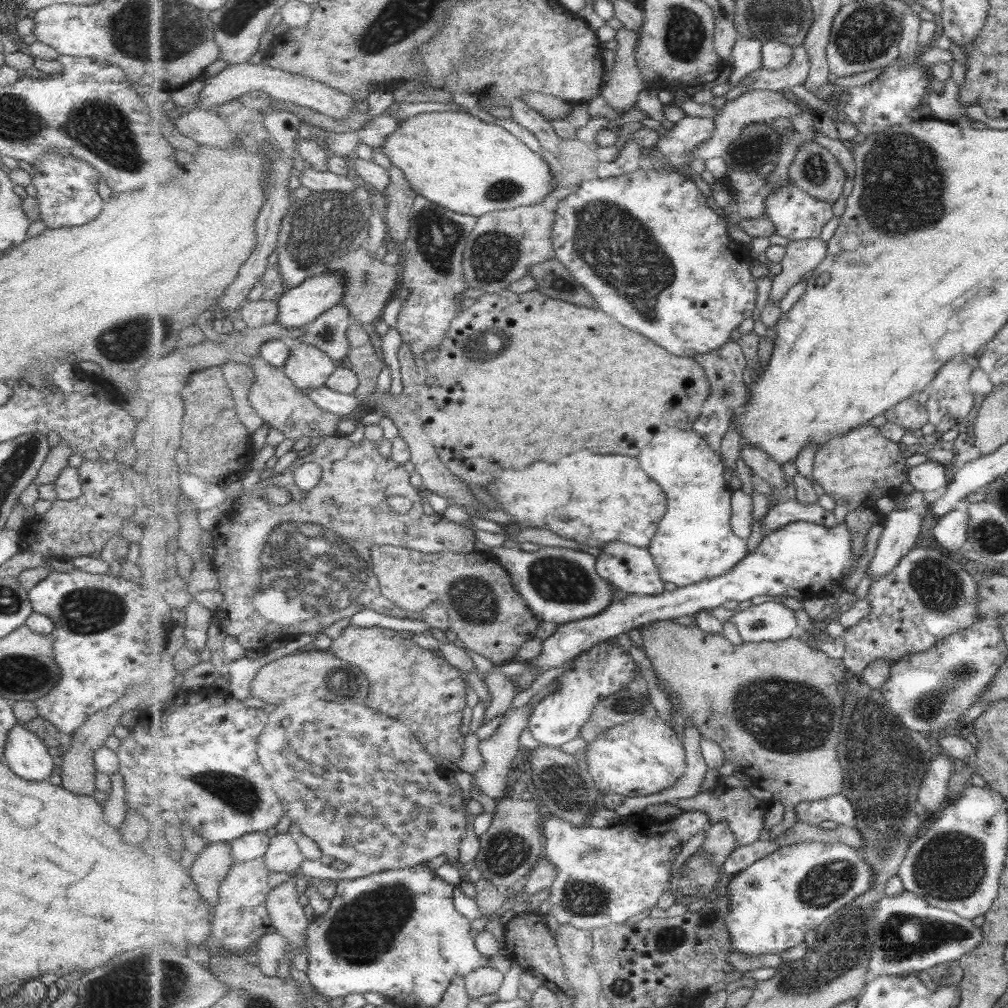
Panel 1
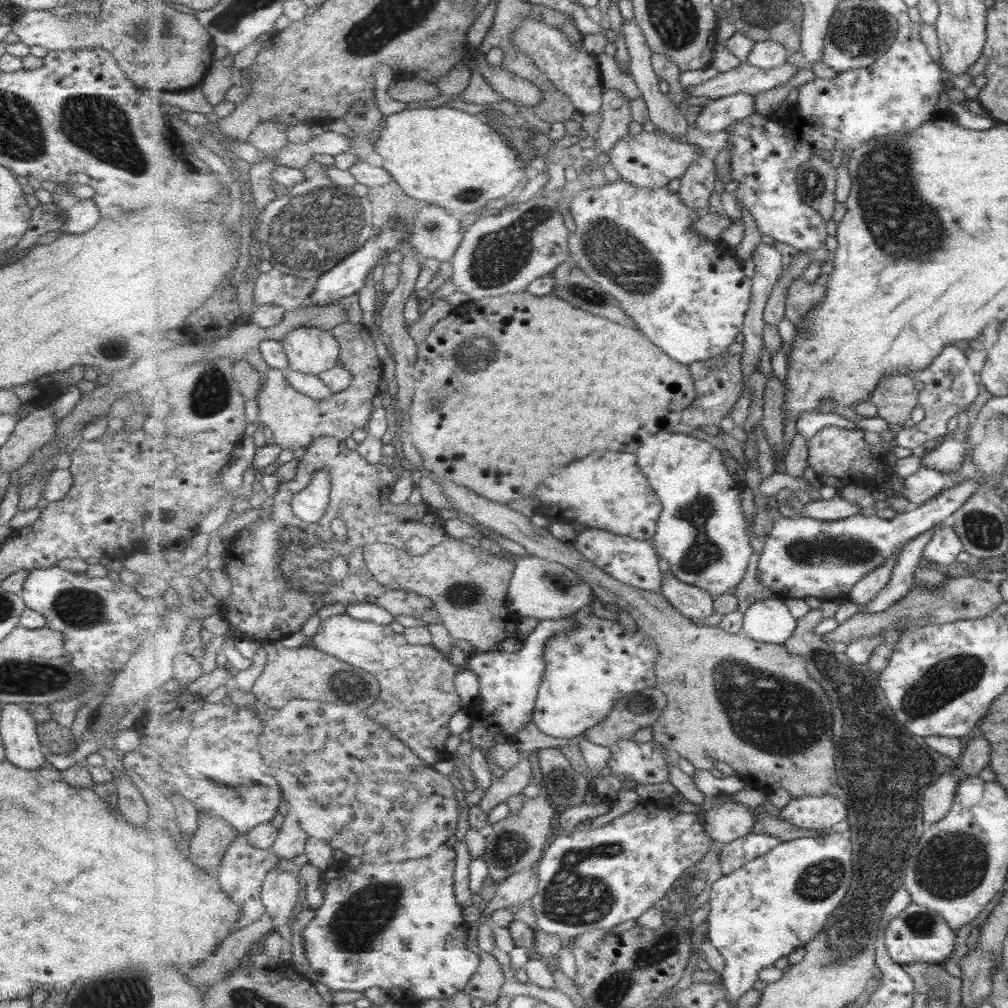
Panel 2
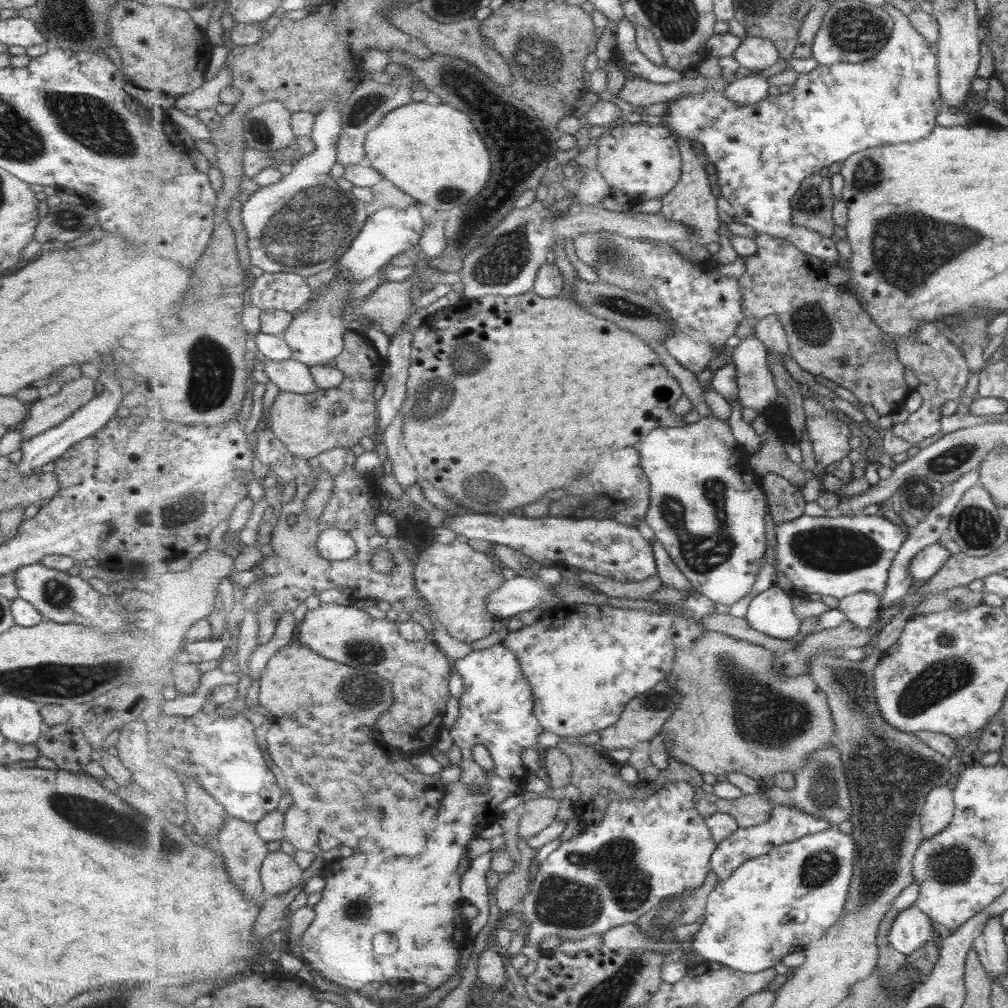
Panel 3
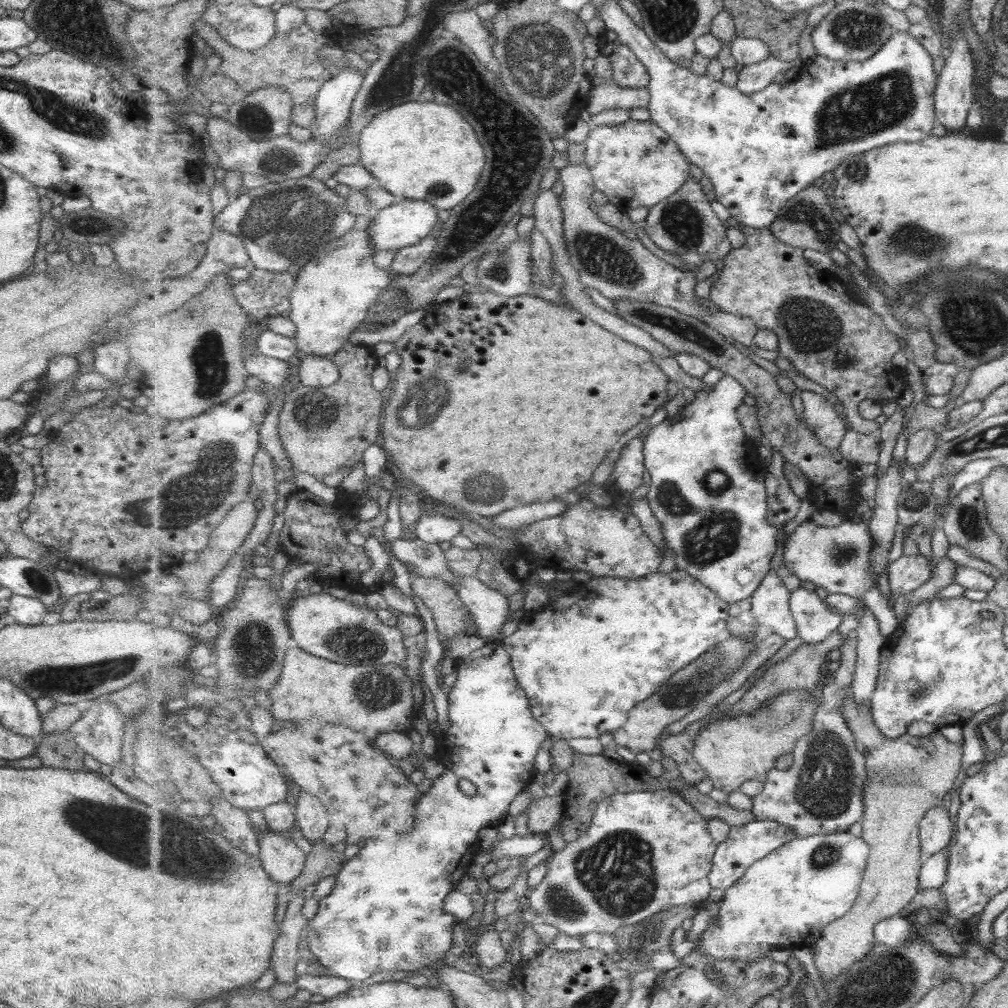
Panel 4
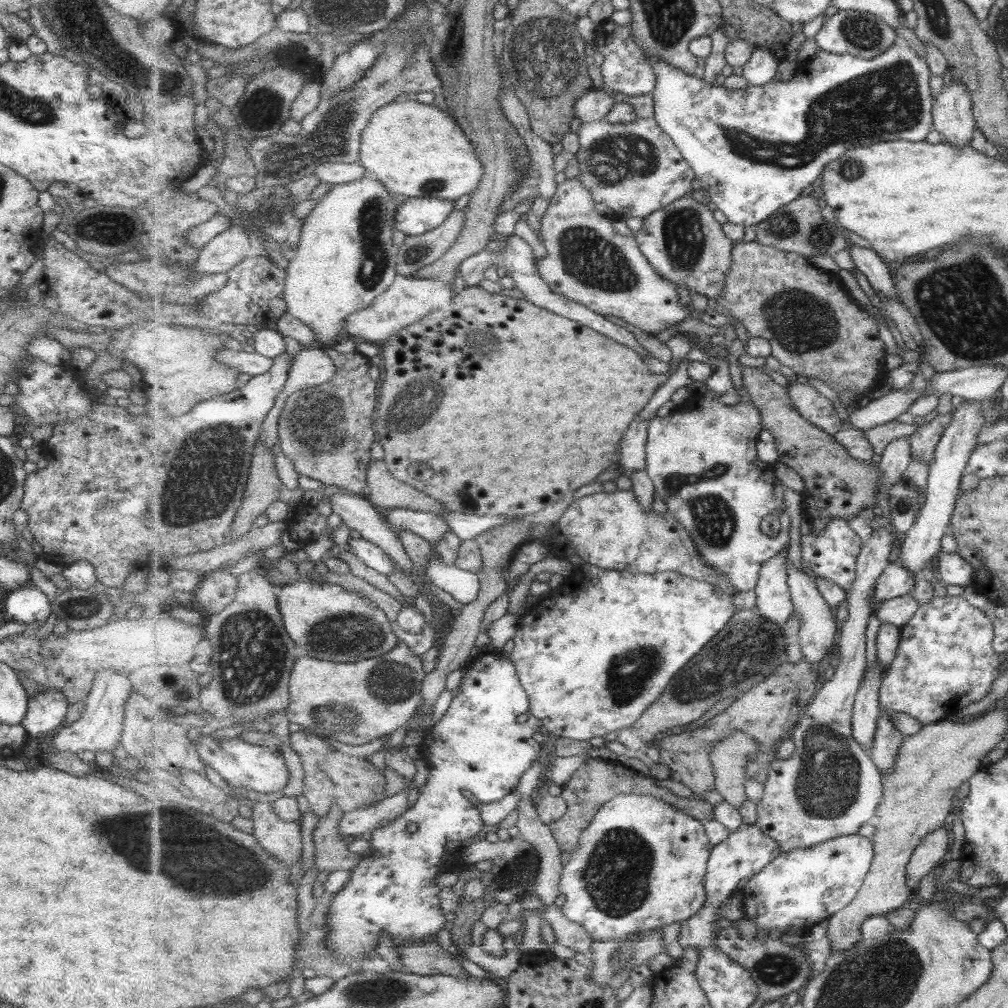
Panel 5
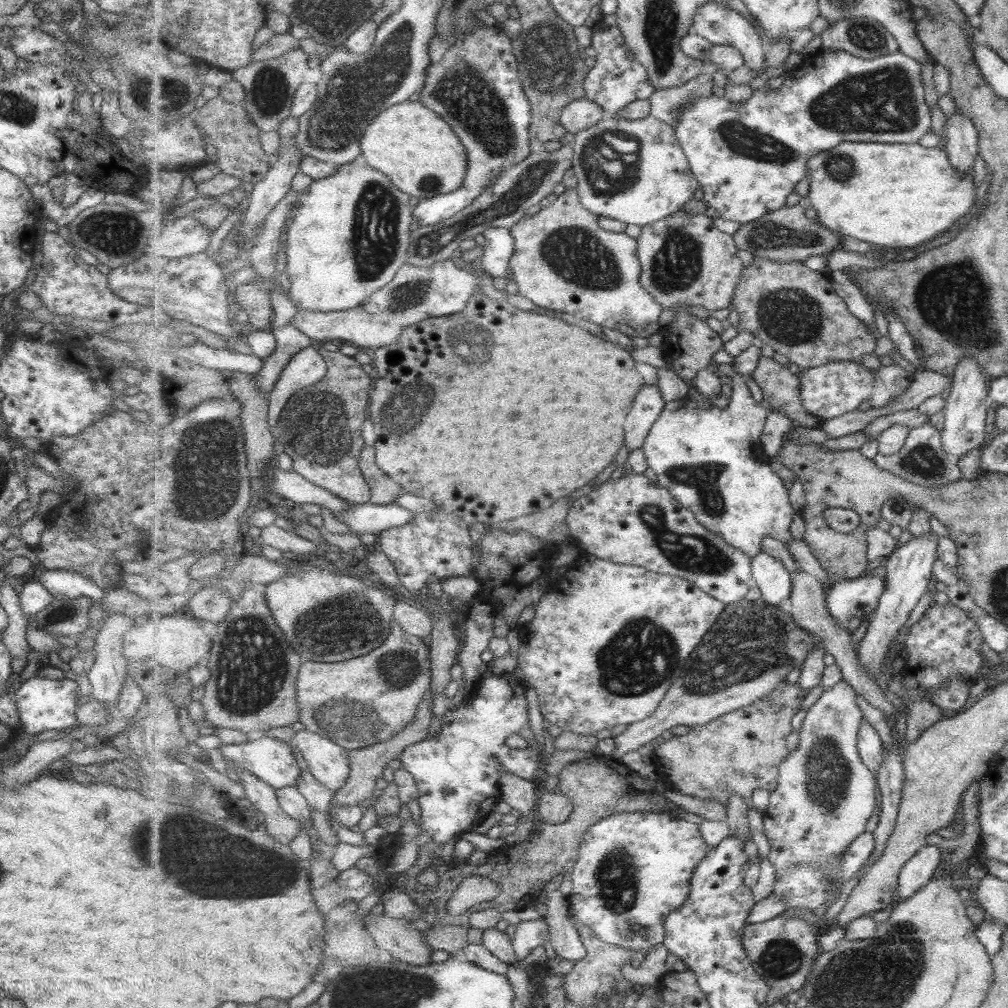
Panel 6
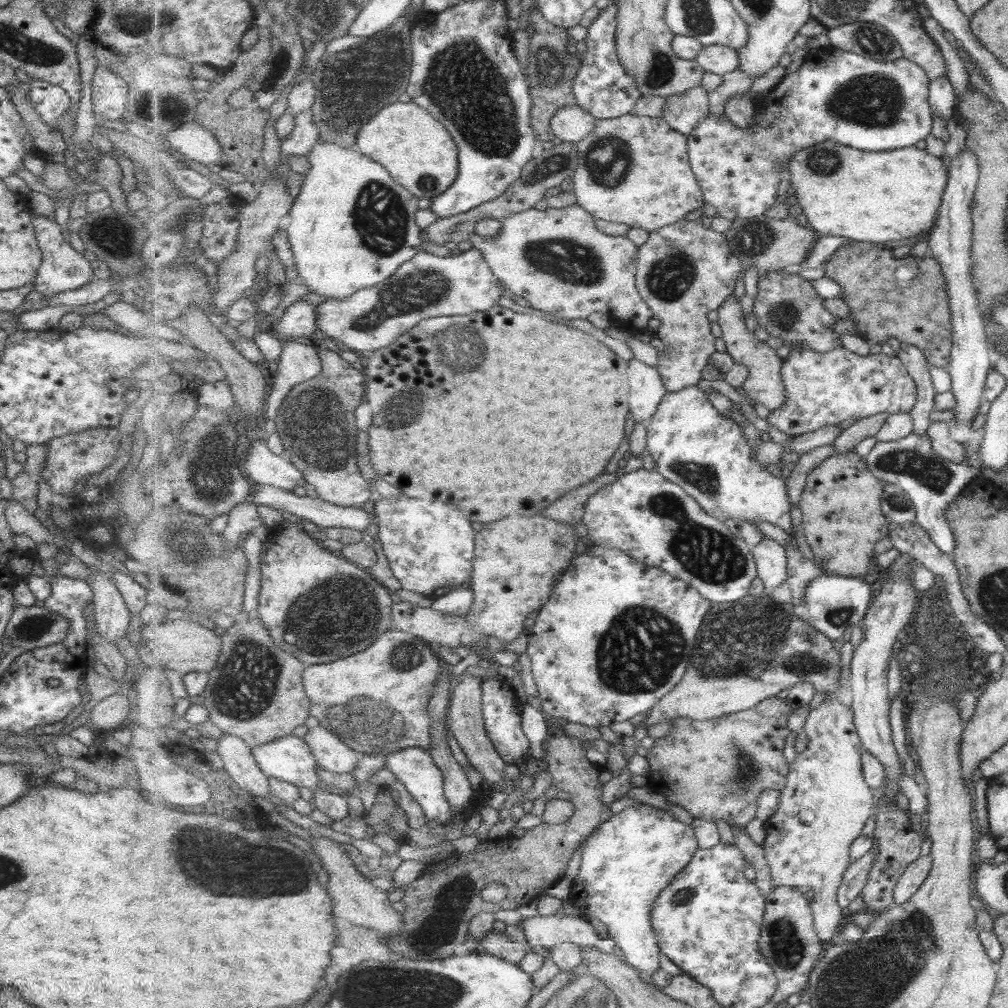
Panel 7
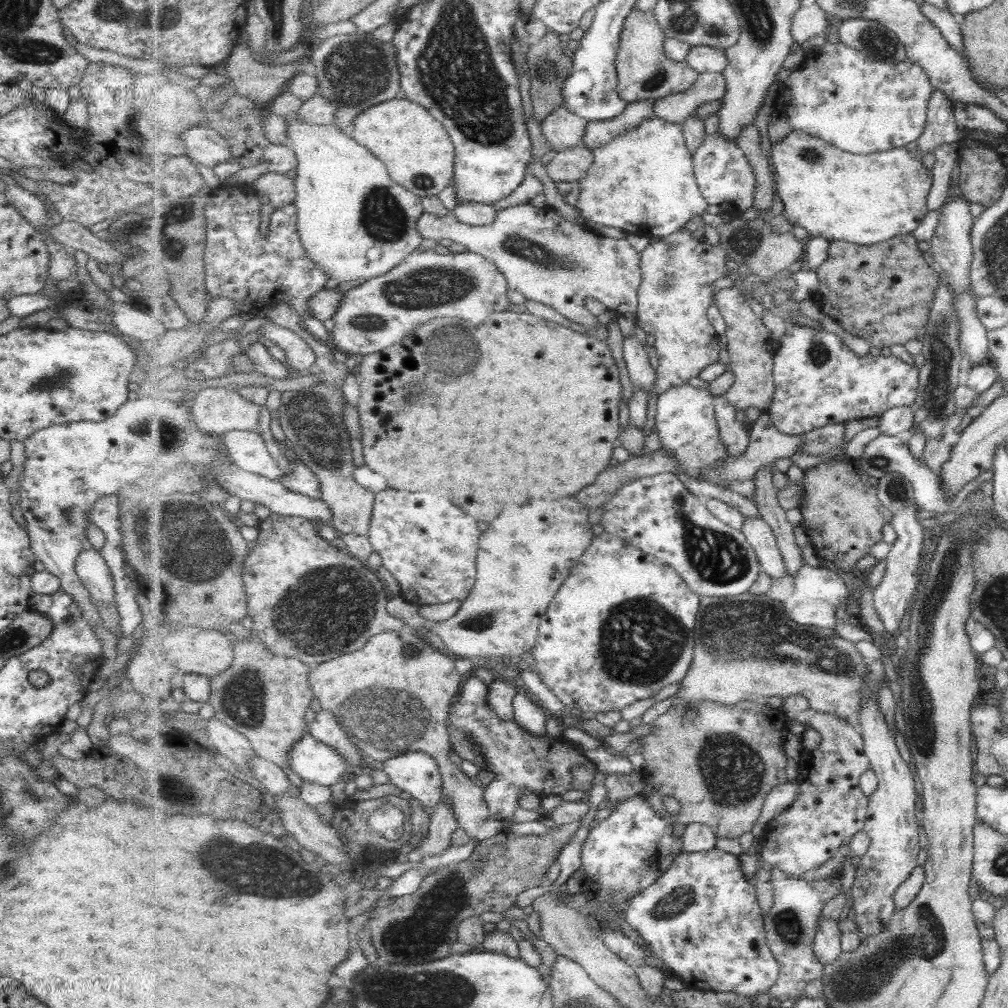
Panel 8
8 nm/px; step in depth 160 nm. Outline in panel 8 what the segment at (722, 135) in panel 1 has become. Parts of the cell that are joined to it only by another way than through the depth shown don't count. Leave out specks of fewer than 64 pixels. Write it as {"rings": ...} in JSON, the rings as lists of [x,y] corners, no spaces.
{"rings":[[[650,116],[637,128],[624,130],[611,142],[594,148],[592,153],[592,175],[579,182],[581,191],[575,205],[582,218],[587,221],[613,226],[626,234],[652,237],[659,233],[666,236],[682,230],[689,220],[693,220],[693,216],[702,215],[709,206],[708,199],[698,185],[693,154],[686,143],[680,123]]]}

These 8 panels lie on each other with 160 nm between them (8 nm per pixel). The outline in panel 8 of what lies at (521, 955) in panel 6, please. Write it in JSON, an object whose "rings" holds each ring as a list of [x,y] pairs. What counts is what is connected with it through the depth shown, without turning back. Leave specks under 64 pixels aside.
{"rings":[[[717,848],[695,853],[683,852],[681,853],[681,856],[679,856],[677,862],[673,863],[671,868],[667,870],[667,873],[661,876],[659,882],[655,882],[653,886],[649,886],[647,890],[644,890],[643,893],[633,897],[632,900],[628,902],[625,910],[623,910],[623,914],[625,915],[626,922],[638,931],[645,942],[649,944],[648,950],[644,954],[638,952],[633,940],[627,938],[619,928],[613,928],[610,933],[600,932],[599,938],[611,951],[617,952],[617,955],[625,959],[625,961],[631,966],[635,966],[636,961],[642,956],[643,962],[650,964],[650,966],[656,966],[663,972],[667,972],[667,969],[669,968],[672,975],[667,975],[667,977],[677,977],[682,979],[682,982],[686,985],[698,987],[699,990],[737,993],[739,996],[747,997],[748,999],[765,996],[768,990],[776,984],[777,979],[780,977],[780,964],[774,958],[771,948],[768,946],[768,937],[764,923],[765,918],[763,910],[761,910],[760,899],[757,896],[756,886],[749,884],[748,876],[745,875],[743,862],[741,862],[740,856],[729,854],[729,852],[723,852],[723,850],[717,850]]]}

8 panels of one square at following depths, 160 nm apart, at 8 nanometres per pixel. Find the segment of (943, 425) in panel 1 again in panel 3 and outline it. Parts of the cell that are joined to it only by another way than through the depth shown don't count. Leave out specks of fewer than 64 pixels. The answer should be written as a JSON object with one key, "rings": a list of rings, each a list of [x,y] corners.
{"rings":[[[933,324],[921,325],[913,338],[901,338],[898,354],[906,370],[911,370],[920,381],[915,390],[922,398],[922,405],[906,421],[894,424],[892,430],[907,442],[924,445],[926,438],[941,432],[941,407],[947,401],[956,402],[961,398],[970,371],[962,352],[950,342],[948,335],[941,336],[941,330]]]}

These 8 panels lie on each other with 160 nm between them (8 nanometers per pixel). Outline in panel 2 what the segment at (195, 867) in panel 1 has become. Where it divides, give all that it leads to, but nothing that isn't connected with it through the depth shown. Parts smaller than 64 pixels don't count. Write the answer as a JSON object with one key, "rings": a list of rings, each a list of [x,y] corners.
{"rings":[[[200,814],[199,830],[193,838],[187,839],[185,846],[191,846],[191,856],[188,857],[207,874],[217,878],[223,857],[237,838],[239,834],[225,820]]]}

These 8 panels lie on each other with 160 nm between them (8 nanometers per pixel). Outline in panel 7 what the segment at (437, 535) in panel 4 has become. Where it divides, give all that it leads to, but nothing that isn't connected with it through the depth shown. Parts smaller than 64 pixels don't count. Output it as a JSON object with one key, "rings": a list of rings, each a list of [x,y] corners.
{"rings":[[[255,484],[257,491],[254,492],[254,497],[251,499],[253,502],[265,504],[276,509],[284,516],[289,512],[289,517],[293,519],[306,519],[316,524],[320,529],[324,528],[329,532],[333,528],[357,529],[365,531],[365,528],[371,524],[373,517],[365,510],[355,506],[337,506],[336,504],[327,502],[321,497],[312,498],[311,496],[298,496],[293,491],[281,490],[281,488],[273,488],[273,486],[265,486],[265,484]]]}

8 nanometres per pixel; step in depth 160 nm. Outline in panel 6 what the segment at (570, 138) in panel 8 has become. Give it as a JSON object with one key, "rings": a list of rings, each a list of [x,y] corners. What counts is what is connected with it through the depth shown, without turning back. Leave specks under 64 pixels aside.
{"rings":[[[589,99],[574,100],[564,108],[561,117],[564,127],[569,133],[577,135],[582,130],[595,126],[607,116],[604,108]]]}

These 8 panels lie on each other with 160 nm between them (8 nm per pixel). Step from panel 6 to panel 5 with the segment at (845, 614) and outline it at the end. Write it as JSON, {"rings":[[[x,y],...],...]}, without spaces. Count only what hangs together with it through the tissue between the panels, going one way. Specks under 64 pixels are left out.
{"rings":[[[901,561],[889,563],[877,579],[874,599],[881,601],[882,604],[892,598],[912,593],[915,578],[917,578],[916,574],[907,570]]]}

